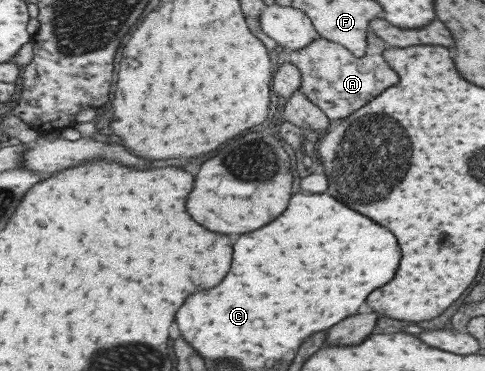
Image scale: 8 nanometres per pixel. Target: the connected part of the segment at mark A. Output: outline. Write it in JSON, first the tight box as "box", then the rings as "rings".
{"box":[289,30,397,120],"rings":[[[369,30],[367,34],[367,52],[359,58],[351,54],[344,46],[329,42],[325,38],[313,40],[307,48],[289,52],[289,58],[301,69],[302,91],[321,107],[329,120],[337,120],[355,113],[357,109],[368,104],[385,88],[397,84],[397,74],[389,70],[383,60],[382,52],[389,44]]]}

